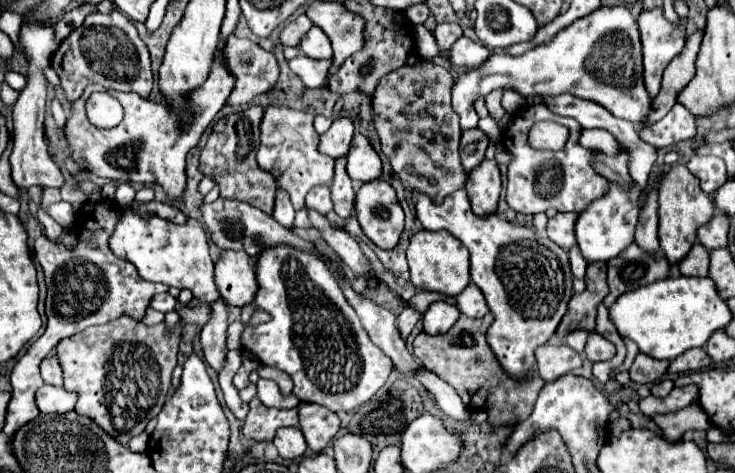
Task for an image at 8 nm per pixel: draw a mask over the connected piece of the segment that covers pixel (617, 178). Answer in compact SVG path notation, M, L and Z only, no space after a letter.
M621 148L619 156L607 156L601 150L595 150L591 164L593 164L595 172L599 176L607 178L609 182L623 184L623 188L629 188L633 184L633 180L629 176L629 156L627 156L625 148Z

